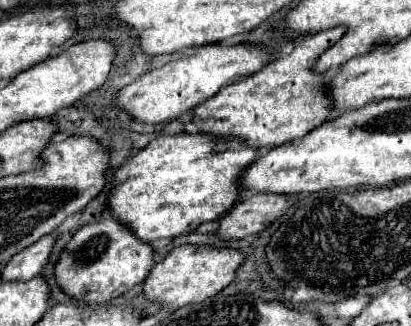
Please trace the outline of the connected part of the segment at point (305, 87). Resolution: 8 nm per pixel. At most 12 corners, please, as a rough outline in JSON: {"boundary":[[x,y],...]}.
{"boundary":[[319,31],[293,53],[195,109],[201,133],[271,149],[333,115],[331,75],[313,71],[345,35]]}

